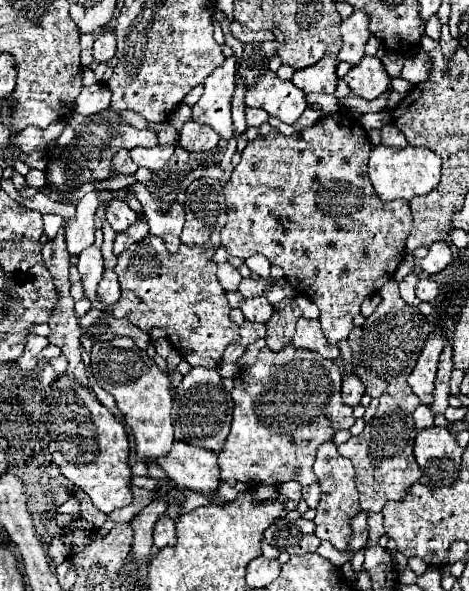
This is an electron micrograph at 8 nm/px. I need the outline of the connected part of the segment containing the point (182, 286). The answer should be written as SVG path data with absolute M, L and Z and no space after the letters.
M154 235L128 247L118 255L118 265L114 267L122 297L114 303L112 315L116 319L128 319L146 333L154 327L162 327L172 347L192 367L218 367L224 349L230 343L240 343L240 327L230 319L226 291L216 277L218 265L212 259L214 251L216 247L202 249L184 245L176 255L170 255L166 243Z

